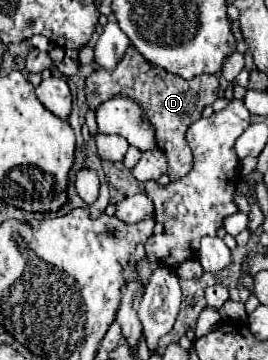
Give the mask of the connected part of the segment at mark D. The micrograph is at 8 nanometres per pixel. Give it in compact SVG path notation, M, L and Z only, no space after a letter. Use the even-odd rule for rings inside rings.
M132 46L126 50L124 58L118 62L118 66L108 72L106 68L96 68L86 78L86 100L90 108L98 108L102 100L108 100L110 96L134 96L144 110L148 120L152 122L156 130L158 148L168 158L168 176L172 182L184 178L192 170L192 150L186 142L186 130L192 122L196 122L202 116L202 110L212 104L218 98L218 78L216 76L196 76L192 80L184 80L180 76L170 76L168 72L162 72L160 68L148 64Z

